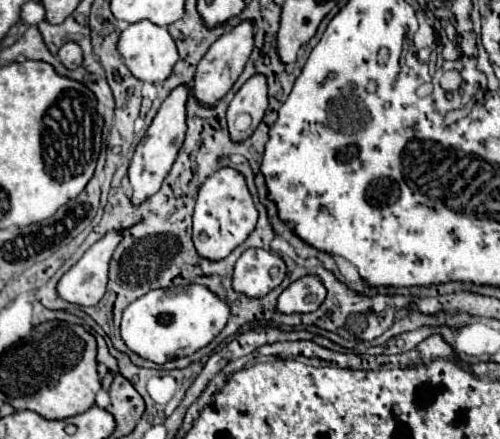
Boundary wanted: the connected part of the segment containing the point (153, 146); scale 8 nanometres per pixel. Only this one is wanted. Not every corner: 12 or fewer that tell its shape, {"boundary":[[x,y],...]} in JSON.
{"boundary":[[188,84],[162,102],[136,146],[132,202],[154,194],[186,136]]}

